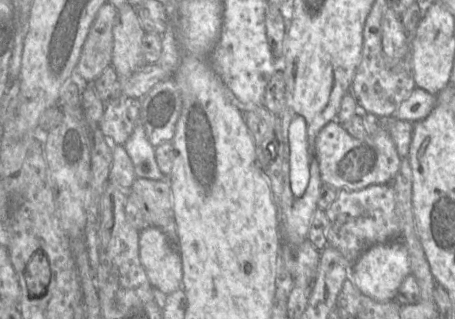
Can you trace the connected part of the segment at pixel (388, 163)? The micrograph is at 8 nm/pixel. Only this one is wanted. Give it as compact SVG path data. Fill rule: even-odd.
M337 120L330 121L319 131L315 151L322 183L337 191L357 191L370 185L391 184L402 160L385 128L376 135L359 140L353 138Z

